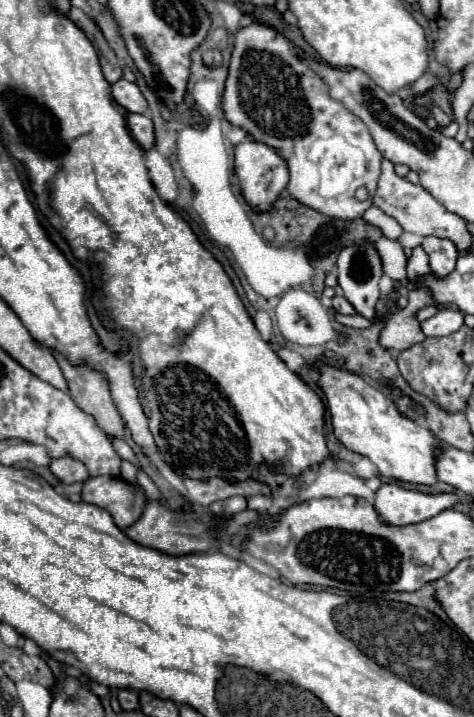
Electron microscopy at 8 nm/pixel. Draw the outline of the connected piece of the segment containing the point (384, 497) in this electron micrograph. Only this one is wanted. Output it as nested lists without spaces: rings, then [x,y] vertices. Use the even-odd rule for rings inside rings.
[[[384,484],[378,488],[374,508],[384,524],[406,526],[424,522],[458,502],[454,494],[422,494],[404,490],[396,484]]]

